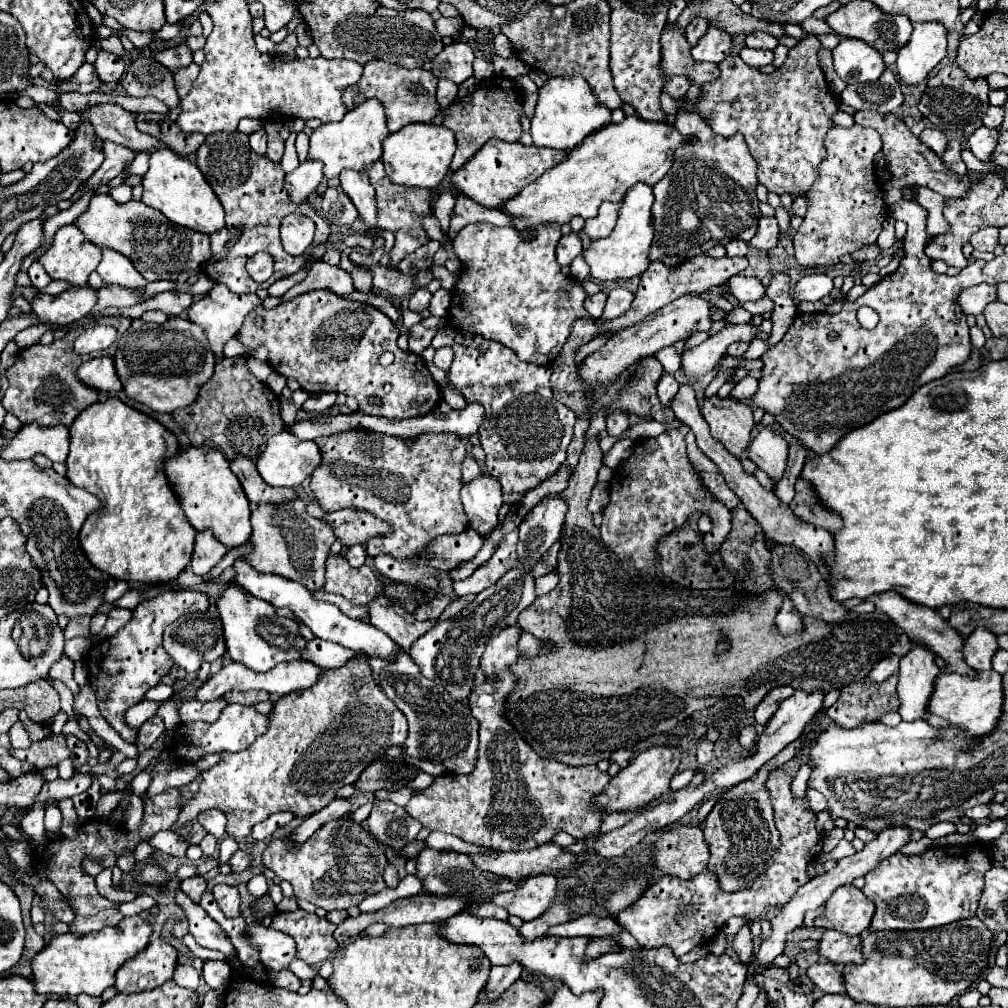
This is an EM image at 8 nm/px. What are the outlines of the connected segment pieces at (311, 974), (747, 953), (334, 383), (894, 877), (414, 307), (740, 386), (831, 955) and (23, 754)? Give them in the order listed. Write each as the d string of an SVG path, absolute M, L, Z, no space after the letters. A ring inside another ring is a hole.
M295 959L291 965L289 965L289 971L293 971L299 979L315 979L319 975L317 969L313 969L311 965L307 965L305 961L301 959Z
M743 925L739 929L739 933L735 935L735 941L733 941L733 949L737 951L739 955L739 961L745 965L745 967L751 967L753 965L753 937L751 937L751 931L749 931L749 925Z
M331 289L309 291L271 311L257 307L257 311L243 323L237 337L251 349L265 343L271 367L285 377L297 379L307 393L319 395L337 391L351 395L367 415L411 419L431 413L441 401L441 389L433 381L425 361L419 355L397 347L395 339L399 337L399 329L395 323L375 307L339 297ZM257 315L265 317L263 327L255 325L253 317ZM375 347L387 347L395 355L395 361L389 367L379 365L375 361ZM369 395L381 397L383 407L369 407Z
M981 845L929 847L921 855L893 853L865 875L863 893L875 903L871 921L873 931L931 929L973 917L983 887L983 875L991 867Z
M421 287L415 291L415 295L409 299L409 309L411 311L417 311L417 313L423 313L427 307L429 307L429 301L431 301L431 293Z
M745 377L745 379L741 379L735 387L733 387L733 391L731 391L731 399L735 399L735 401L745 401L745 399L749 399L753 393L757 391L757 379L753 379L753 377Z
M827 929L819 943L819 955L831 963L847 965L847 963L863 963L861 955L861 937L849 937L841 931Z
M49 733L45 739L33 743L29 749L21 749L21 751L11 749L11 755L21 761L27 761L35 769L53 767L65 759L65 739L67 739L67 735L63 735L63 733L59 733L59 735Z

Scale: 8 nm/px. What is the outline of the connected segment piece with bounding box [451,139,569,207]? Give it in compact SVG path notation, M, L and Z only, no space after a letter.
M491 139L461 167L453 173L451 183L459 193L465 193L473 201L485 205L485 207L503 207L509 199L517 197L519 191L529 183L535 181L547 171L547 167L553 167L553 161L563 161L569 157L569 151L553 151L543 147L525 147L521 143L505 143L501 139Z

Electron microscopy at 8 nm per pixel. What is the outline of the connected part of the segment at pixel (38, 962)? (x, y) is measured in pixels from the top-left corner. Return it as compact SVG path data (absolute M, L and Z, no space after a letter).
M133 915L125 917L119 925L103 927L97 933L55 935L53 941L41 953L37 953L31 963L37 991L45 995L69 997L75 997L79 993L101 995L107 987L115 983L115 971L127 959L135 957L141 949L147 947L151 933L153 933L151 923L141 915Z

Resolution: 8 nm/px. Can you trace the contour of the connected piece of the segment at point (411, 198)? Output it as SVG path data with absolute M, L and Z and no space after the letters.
M375 161L367 167L361 169L361 173L365 173L369 177L369 183L373 185L373 189L377 191L377 209L379 209L379 215L377 215L377 223L391 231L395 235L395 243L389 251L389 269L397 271L397 265L401 263L401 259L405 259L407 255L411 255L417 247L429 243L429 235L423 227L423 221L425 217L433 215L433 207L431 207L431 201L435 197L435 191L433 189L417 189L417 187L403 187L403 185L397 185L389 179L389 175L385 173L385 167L383 167L383 161Z

